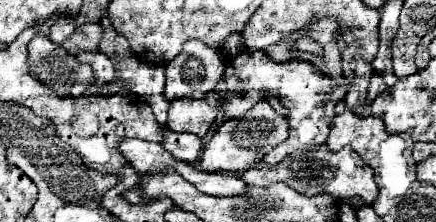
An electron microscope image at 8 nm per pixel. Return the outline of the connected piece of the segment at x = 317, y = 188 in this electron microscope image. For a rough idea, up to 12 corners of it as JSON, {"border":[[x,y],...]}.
{"border":[[351,149],[295,151],[245,183],[287,183],[301,195],[377,197],[373,169]]}

